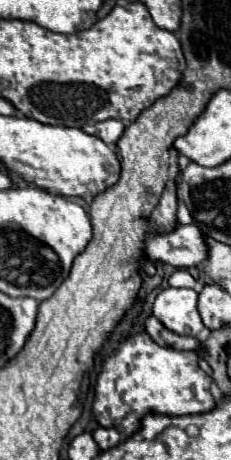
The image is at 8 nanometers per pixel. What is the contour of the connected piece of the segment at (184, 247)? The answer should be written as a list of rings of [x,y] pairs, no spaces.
[[[176,225],[168,233],[148,237],[144,241],[144,255],[148,261],[162,261],[174,267],[200,267],[208,259],[206,235],[192,225]]]

